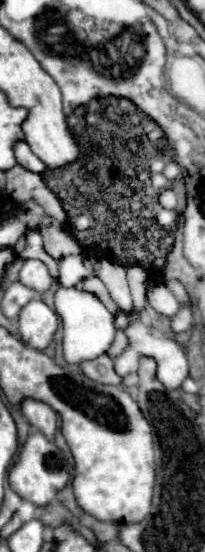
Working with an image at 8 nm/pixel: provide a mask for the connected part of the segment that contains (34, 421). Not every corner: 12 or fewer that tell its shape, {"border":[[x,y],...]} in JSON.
{"border":[[26,398],[22,414],[48,440],[56,438],[58,416],[44,402]]}

